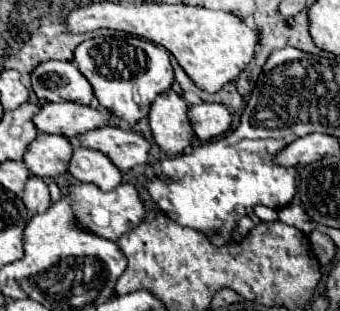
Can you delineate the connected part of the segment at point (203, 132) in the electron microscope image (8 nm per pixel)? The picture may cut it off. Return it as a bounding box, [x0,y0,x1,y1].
[189,102,231,142]

